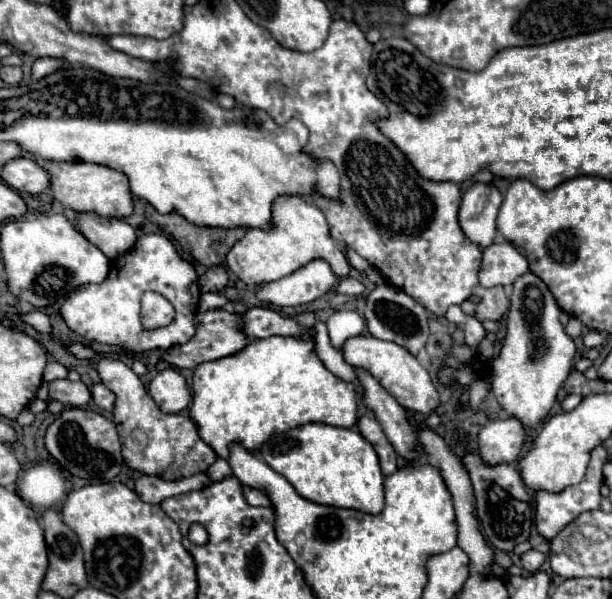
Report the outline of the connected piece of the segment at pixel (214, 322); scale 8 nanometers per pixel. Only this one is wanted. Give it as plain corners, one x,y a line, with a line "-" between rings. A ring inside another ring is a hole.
213,309
213,311
197,313
195,325
197,325
197,333
191,341
187,341
185,345
175,345
175,347
165,351
163,359
169,365
179,367
179,369
195,369
203,361
213,361
219,357
233,355
249,343
249,339
245,337
245,333
241,329
241,315
239,313
227,313
225,309

